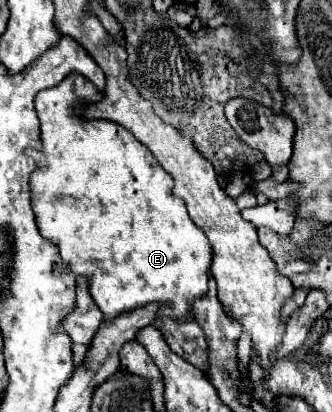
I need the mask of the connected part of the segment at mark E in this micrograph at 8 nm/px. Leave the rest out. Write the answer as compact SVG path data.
M68 74L68 78L64 78L58 86L54 88L46 88L36 96L36 114L40 120L40 140L42 140L42 150L34 152L34 158L38 162L38 168L30 174L30 184L32 184L32 208L36 212L36 222L40 228L40 234L52 242L56 242L58 246L58 254L62 260L66 260L66 268L56 268L54 274L62 274L62 272L70 272L76 278L84 278L88 284L88 292L92 296L92 300L96 302L96 306L102 310L104 314L104 322L114 320L116 316L124 314L124 312L132 312L136 308L142 308L146 304L160 304L158 312L156 312L156 320L194 320L194 302L202 296L206 296L208 292L208 278L210 278L210 266L212 266L212 248L210 242L206 238L206 234L190 220L184 200L176 198L172 194L172 176L168 172L162 170L162 166L158 166L156 158L150 154L150 150L136 140L136 136L126 130L124 126L110 122L110 120L82 120L80 114L76 114L72 110L72 104L76 104L78 100L90 100L96 102L100 100L102 94L96 92L96 88L92 86L92 82L88 84L84 76L80 74Z

